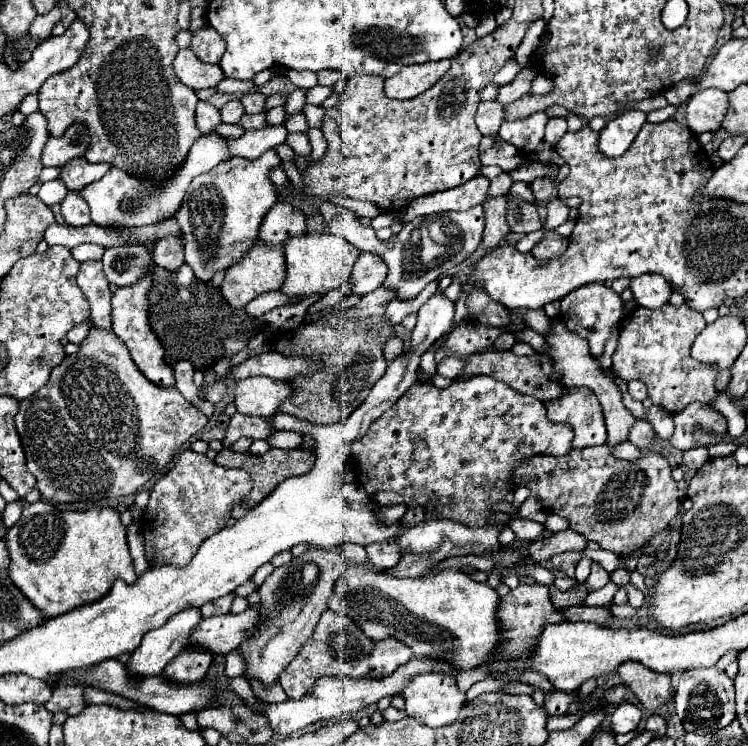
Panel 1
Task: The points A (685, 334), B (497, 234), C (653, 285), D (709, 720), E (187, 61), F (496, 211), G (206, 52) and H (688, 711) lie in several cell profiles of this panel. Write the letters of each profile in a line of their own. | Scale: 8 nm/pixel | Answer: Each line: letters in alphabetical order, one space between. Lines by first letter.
A
B F
C
D H
E
G

